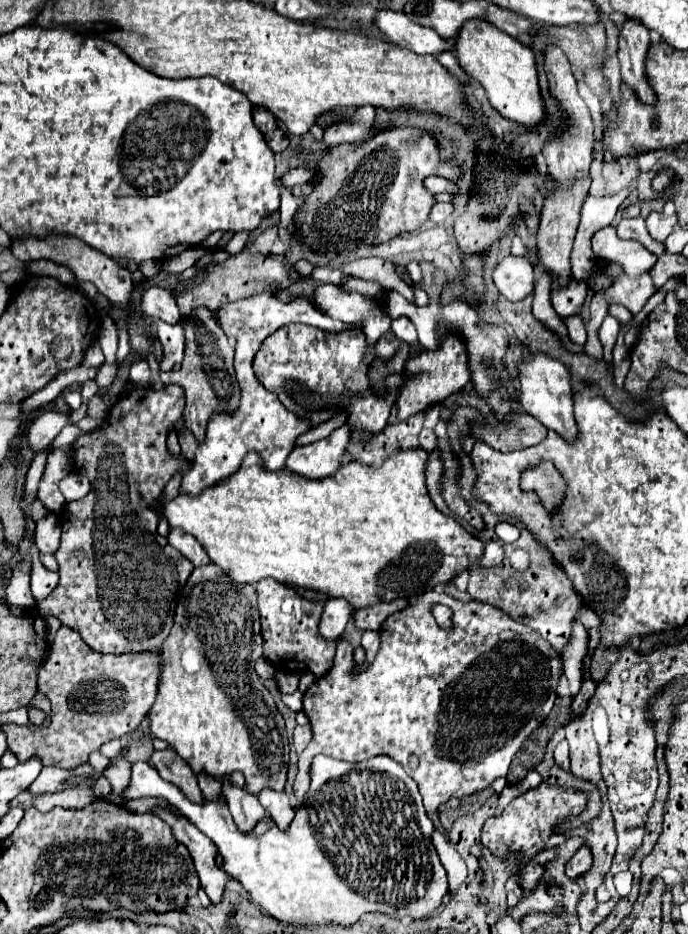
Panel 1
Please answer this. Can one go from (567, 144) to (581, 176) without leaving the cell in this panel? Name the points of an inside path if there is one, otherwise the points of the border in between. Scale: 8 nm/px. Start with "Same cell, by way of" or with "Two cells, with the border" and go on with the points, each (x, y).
Same cell, by way of (584, 173)

